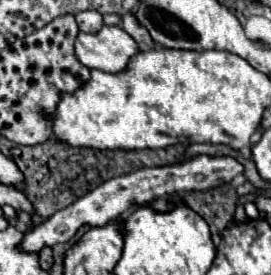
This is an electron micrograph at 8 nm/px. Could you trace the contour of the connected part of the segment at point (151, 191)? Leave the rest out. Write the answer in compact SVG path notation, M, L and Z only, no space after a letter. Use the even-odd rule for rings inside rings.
M202 154L202 156L196 156L196 158L184 160L180 164L140 168L140 170L134 170L130 174L110 178L110 180L102 182L96 190L88 192L84 198L76 200L72 206L66 206L64 210L58 210L46 222L28 228L24 232L22 242L20 242L20 252L34 254L34 252L40 252L46 246L54 246L58 242L68 242L82 224L104 226L104 224L108 224L108 222L112 222L120 216L130 214L132 210L136 210L136 206L148 204L154 198L168 198L168 196L184 192L184 190L214 188L214 186L220 186L224 182L230 182L234 176L238 176L242 172L244 172L244 166L232 156L206 156L206 154Z

